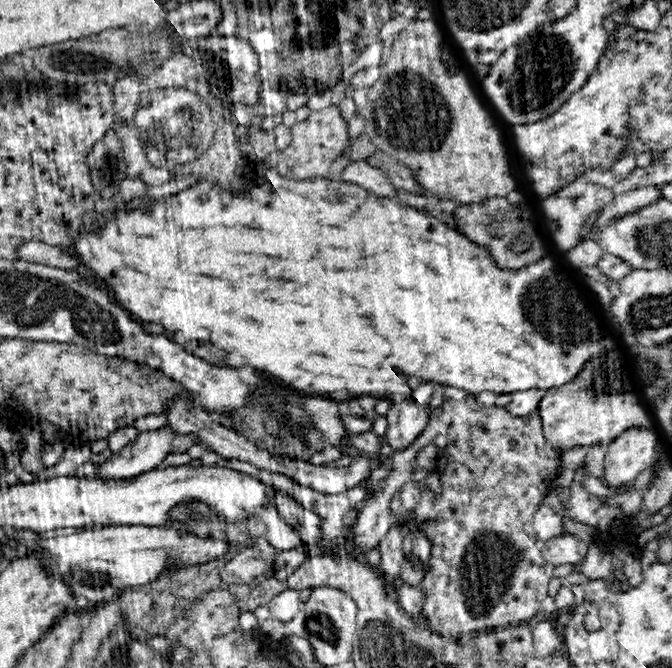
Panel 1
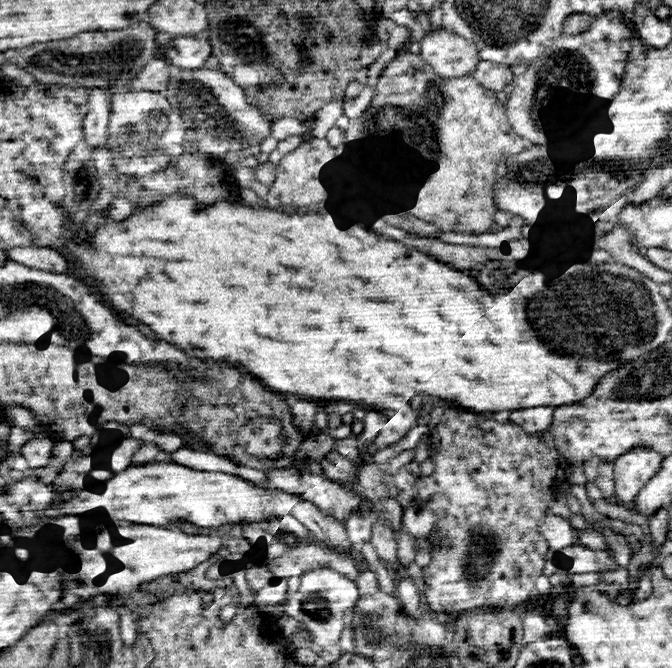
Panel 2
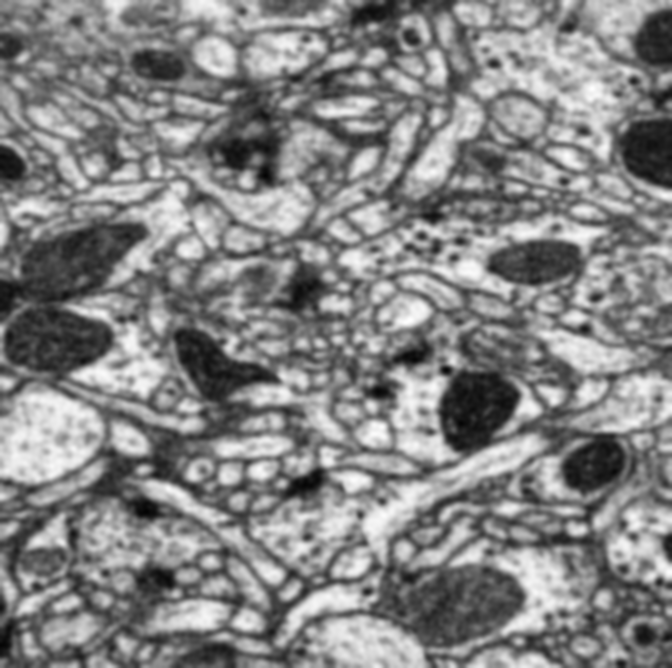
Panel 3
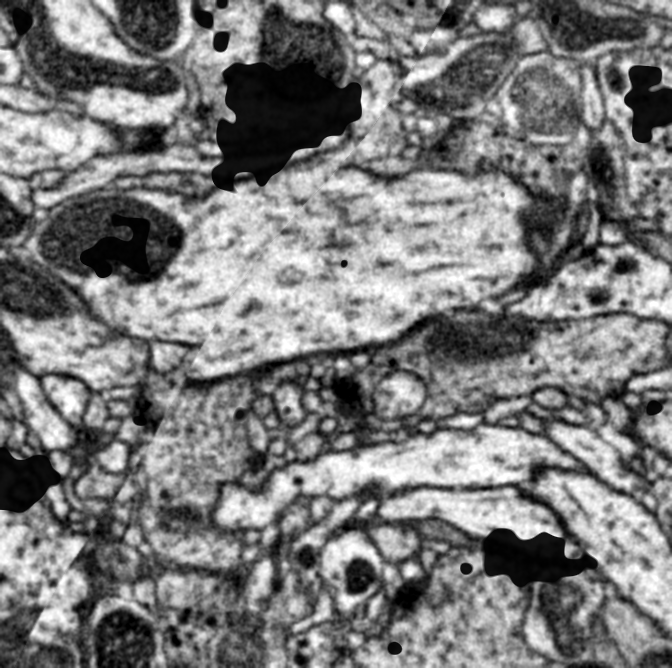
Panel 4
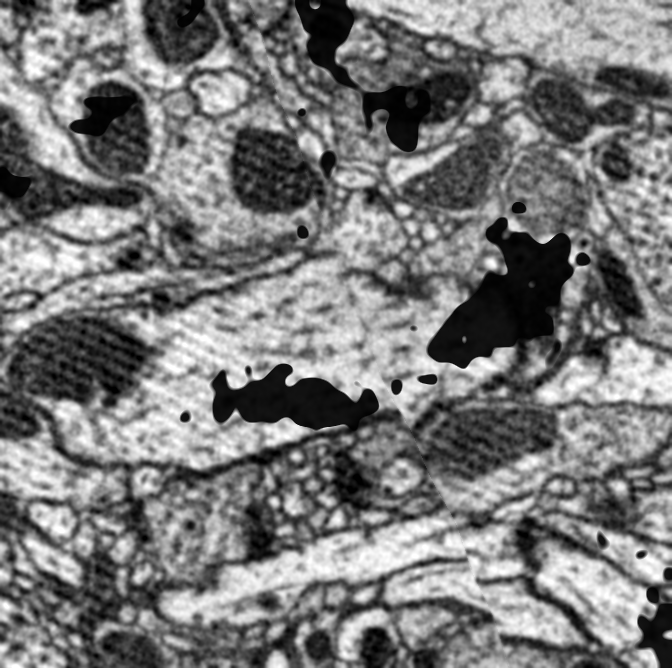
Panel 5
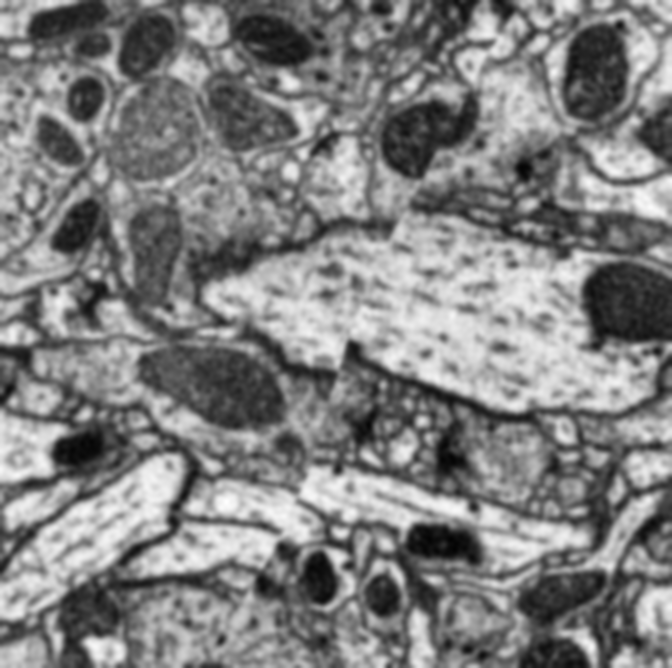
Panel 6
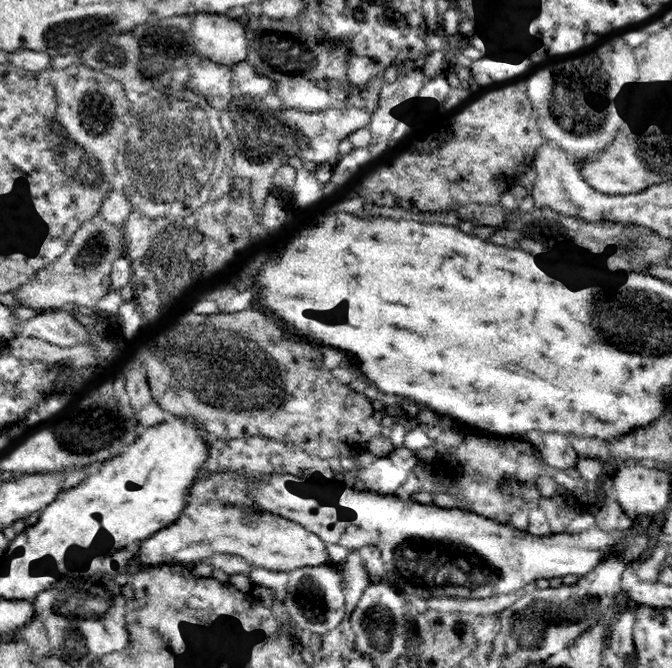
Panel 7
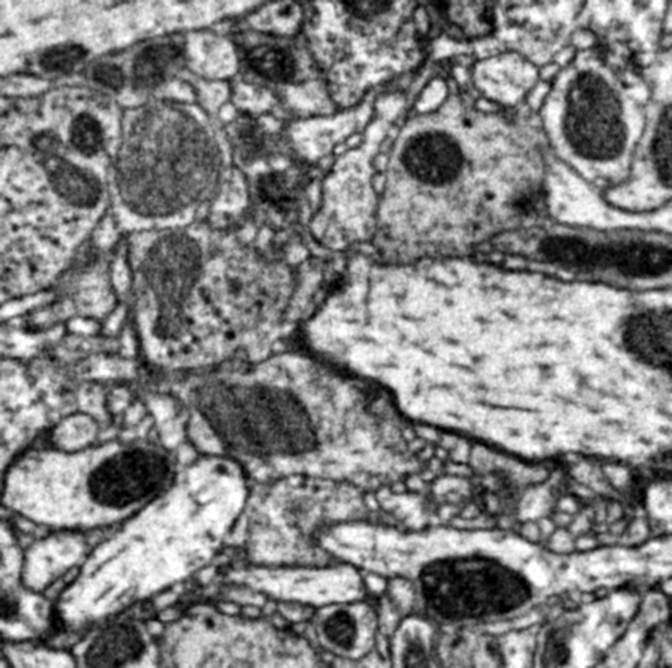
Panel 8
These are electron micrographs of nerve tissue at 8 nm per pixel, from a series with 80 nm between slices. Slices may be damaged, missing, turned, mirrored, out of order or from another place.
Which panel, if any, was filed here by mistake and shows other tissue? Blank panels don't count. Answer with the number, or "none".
3

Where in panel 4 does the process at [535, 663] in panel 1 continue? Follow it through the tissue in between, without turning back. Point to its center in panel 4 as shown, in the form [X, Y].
[123, 652]

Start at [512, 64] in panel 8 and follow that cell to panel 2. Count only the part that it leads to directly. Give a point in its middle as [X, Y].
[452, 57]

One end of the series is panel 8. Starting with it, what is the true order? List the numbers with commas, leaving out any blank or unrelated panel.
8, 7, 6, 5, 4, 2, 1

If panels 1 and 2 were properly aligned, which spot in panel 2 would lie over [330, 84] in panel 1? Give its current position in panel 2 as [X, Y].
[309, 117]

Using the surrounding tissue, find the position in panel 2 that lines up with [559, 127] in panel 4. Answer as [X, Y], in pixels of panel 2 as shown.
[126, 163]

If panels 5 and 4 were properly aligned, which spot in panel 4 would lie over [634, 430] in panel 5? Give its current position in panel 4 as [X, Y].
[618, 342]

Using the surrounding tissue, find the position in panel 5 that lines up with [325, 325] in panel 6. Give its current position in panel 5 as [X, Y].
[360, 360]

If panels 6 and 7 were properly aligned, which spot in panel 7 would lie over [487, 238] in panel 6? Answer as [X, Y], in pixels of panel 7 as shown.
[467, 249]

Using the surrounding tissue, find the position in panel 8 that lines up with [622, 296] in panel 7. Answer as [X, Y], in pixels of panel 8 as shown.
[637, 311]

